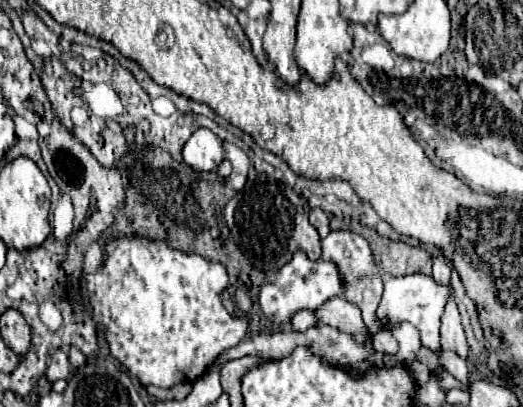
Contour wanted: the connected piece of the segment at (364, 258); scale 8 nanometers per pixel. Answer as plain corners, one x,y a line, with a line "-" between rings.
331,231
325,239
321,239
321,247
323,247
321,257
327,261
333,259
339,265
339,269
343,271
343,277
347,281
345,297
349,301
373,301
373,311
369,309
369,335
373,337
375,333
379,333
385,327
385,319
379,317
379,313
377,313
377,307
381,303
381,293
383,293
383,281
381,281
379,269
373,261
369,243
353,231

